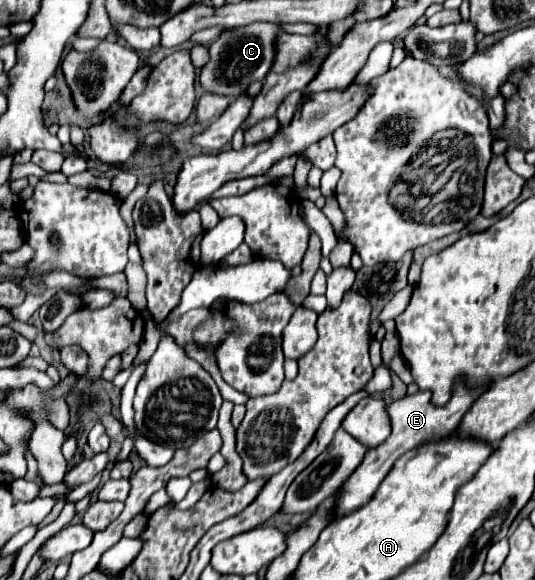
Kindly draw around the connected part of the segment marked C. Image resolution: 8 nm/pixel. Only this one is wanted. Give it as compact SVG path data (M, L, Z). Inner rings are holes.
M256 22L244 28L232 28L220 34L210 46L210 62L202 68L202 88L220 96L240 96L254 80L264 80L274 60L274 40L280 32L278 24Z

